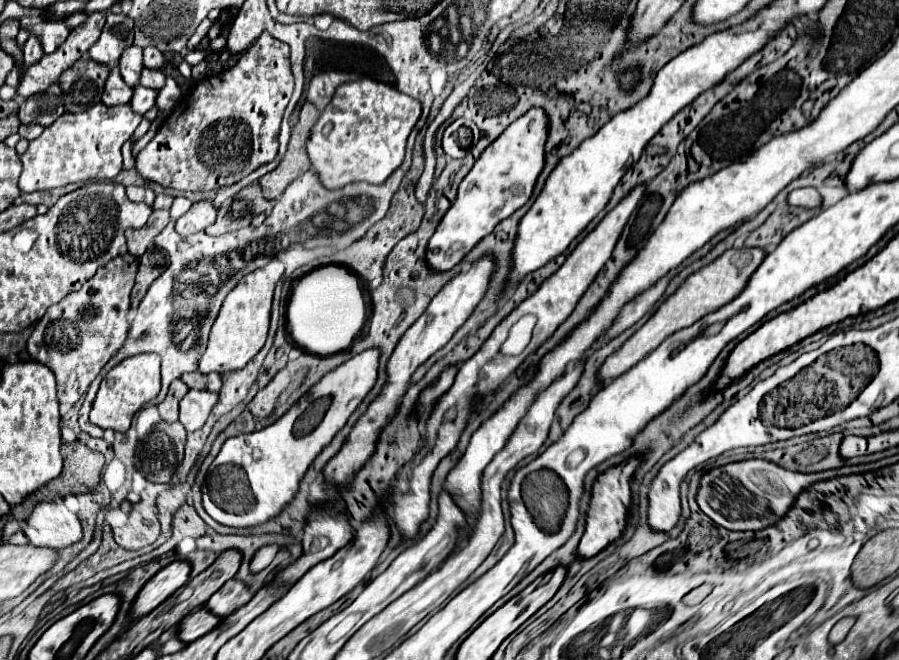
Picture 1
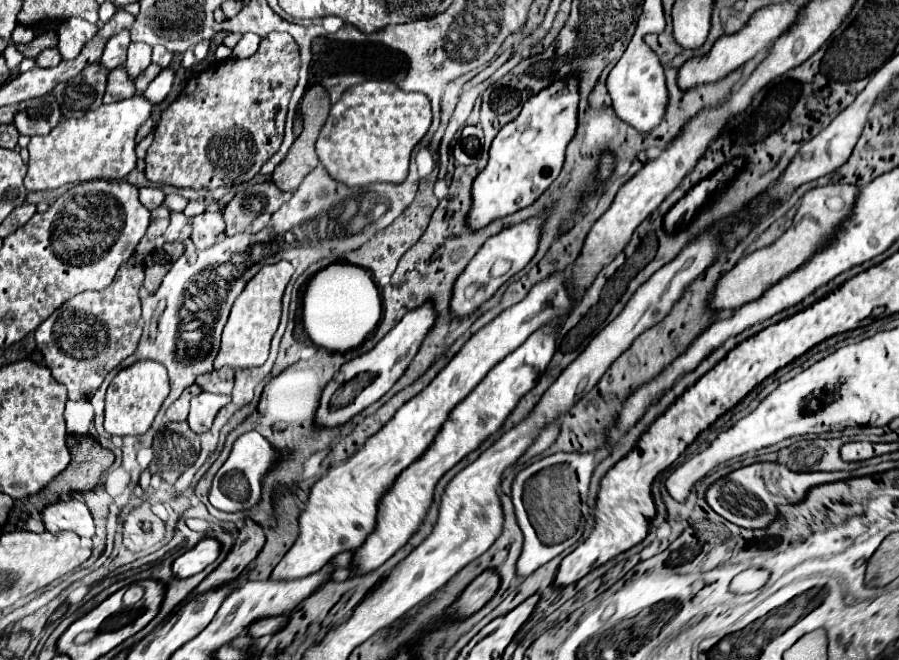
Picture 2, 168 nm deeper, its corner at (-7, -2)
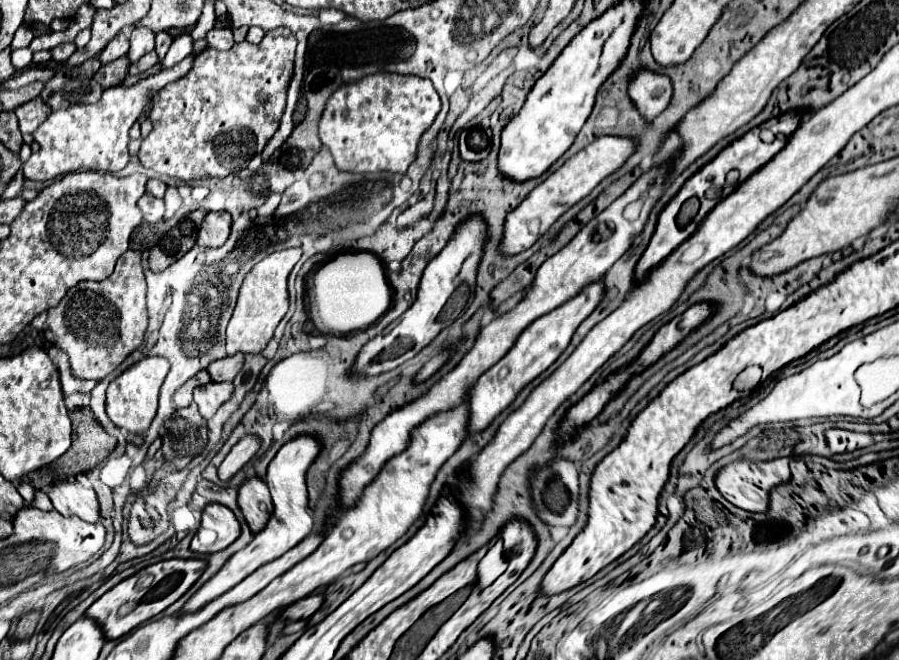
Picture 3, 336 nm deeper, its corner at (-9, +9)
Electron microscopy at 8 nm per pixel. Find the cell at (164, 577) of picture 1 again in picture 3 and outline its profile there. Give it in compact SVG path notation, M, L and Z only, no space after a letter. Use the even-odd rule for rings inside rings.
M209 503L203 509L203 521L191 541L191 549L197 553L215 553L229 547L239 535L241 525L235 513L221 503Z

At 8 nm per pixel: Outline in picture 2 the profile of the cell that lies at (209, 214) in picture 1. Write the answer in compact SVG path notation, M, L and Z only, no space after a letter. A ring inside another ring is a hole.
M205 210L203 214L195 216L191 222L191 240L199 250L205 250L217 242L223 230L225 230L223 216L219 212Z

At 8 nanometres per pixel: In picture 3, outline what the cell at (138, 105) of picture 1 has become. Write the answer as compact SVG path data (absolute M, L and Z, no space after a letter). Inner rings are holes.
M183 33L173 39L173 43L161 63L163 63L163 67L173 67L175 63L179 63L181 59L185 59L191 53L193 53L193 37L189 33Z

